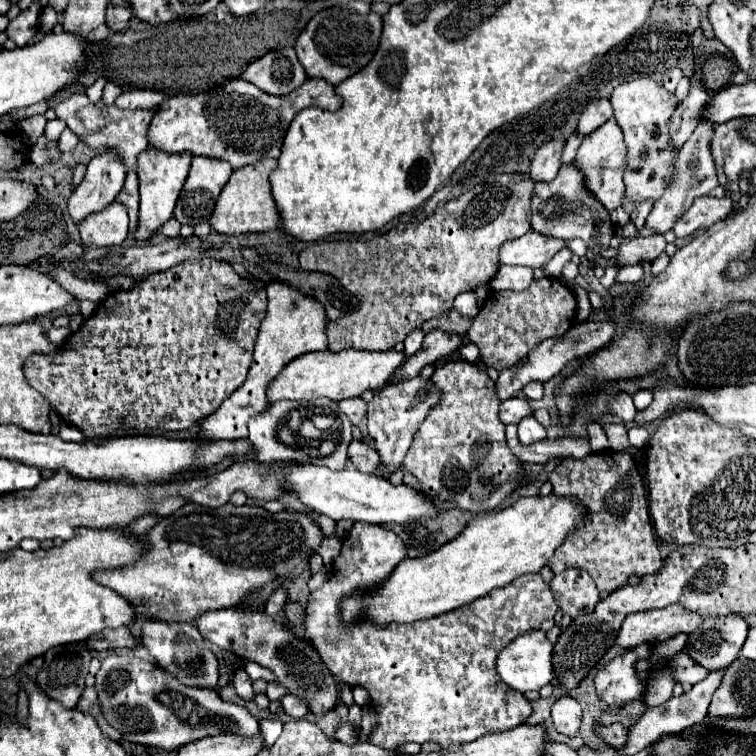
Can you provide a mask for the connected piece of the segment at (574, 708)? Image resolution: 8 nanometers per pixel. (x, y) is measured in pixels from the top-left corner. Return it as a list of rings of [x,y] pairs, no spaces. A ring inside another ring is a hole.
[[[564,696],[552,706],[552,722],[556,732],[564,736],[576,736],[580,720],[582,720],[582,708],[574,698]]]

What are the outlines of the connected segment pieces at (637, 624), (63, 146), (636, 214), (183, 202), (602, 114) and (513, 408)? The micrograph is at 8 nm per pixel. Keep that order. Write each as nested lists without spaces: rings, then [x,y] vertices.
[[[672,604],[670,608],[648,610],[626,616],[616,644],[622,648],[634,648],[636,644],[648,642],[658,644],[676,634],[690,634],[702,624],[702,616],[696,612],[686,612],[680,604]]]
[[[66,128],[64,132],[62,132],[62,136],[60,136],[60,140],[58,140],[58,150],[60,152],[70,152],[70,150],[74,150],[76,148],[76,144],[78,144],[80,140],[78,140],[78,136],[70,130],[70,128]]]
[[[644,200],[644,202],[634,204],[634,210],[632,210],[632,214],[630,214],[630,220],[636,224],[638,230],[644,228],[644,222],[646,222],[652,206],[654,206],[654,204],[650,204],[650,200]]]
[[[196,156],[192,158],[188,178],[182,186],[182,192],[178,196],[174,218],[180,224],[198,224],[202,220],[208,220],[218,194],[222,192],[224,184],[228,182],[232,174],[230,164],[214,158]]]
[[[606,98],[594,100],[582,112],[582,116],[578,120],[578,126],[576,126],[576,132],[582,134],[582,136],[588,136],[590,132],[594,132],[596,128],[600,128],[610,118],[612,118],[612,106],[610,106],[610,102]]]
[[[508,398],[506,402],[500,404],[498,412],[500,412],[498,418],[504,424],[518,424],[524,416],[532,414],[532,408],[528,406],[528,400],[524,400],[524,398]]]

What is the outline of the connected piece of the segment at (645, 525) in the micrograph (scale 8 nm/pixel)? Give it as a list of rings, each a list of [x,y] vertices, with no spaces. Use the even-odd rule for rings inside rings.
[[[596,452],[584,458],[566,458],[548,480],[556,496],[576,498],[586,508],[584,524],[570,532],[546,562],[552,574],[582,568],[590,572],[602,594],[610,594],[628,584],[630,576],[658,572],[662,556],[648,512],[642,470],[628,452]]]

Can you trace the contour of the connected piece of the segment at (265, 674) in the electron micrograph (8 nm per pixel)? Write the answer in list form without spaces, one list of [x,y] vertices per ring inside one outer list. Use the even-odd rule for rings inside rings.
[[[247,662],[244,666],[244,670],[246,670],[253,681],[257,679],[265,679],[267,682],[278,684],[278,680],[276,680],[275,675],[270,670],[255,662]]]

